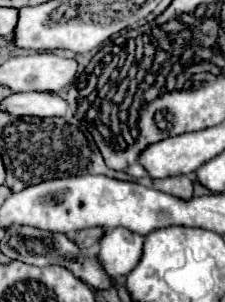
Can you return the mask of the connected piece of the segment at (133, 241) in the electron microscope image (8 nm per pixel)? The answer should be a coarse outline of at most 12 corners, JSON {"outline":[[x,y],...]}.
{"outline":[[124,227],[100,239],[110,275],[128,275],[142,257],[144,237]]}

